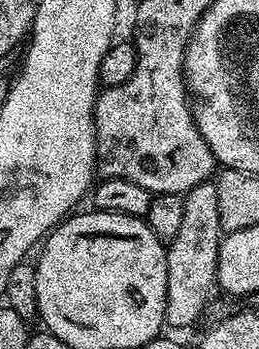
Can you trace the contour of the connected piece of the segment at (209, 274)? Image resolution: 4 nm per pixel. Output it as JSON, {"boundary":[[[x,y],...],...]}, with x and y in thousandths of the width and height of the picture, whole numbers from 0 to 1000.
{"boundary":[[[807,519],[749,530],[703,562],[703,648],[687,656],[687,679],[645,699],[641,716],[641,885],[633,923],[660,937],[726,937],[757,923],[803,854],[819,845],[819,822],[838,819],[834,762],[849,722],[857,665],[842,633],[842,542],[830,521]]]}

